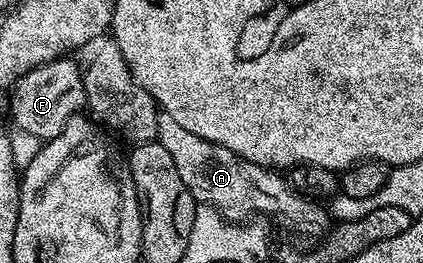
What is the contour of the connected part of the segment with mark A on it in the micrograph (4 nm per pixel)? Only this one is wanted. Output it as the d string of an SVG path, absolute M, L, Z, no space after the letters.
M160 112L157 116L157 132L156 138L162 144L162 148L166 148L166 152L170 152L170 157L174 160L174 168L178 168L178 176L182 176L182 184L186 184L186 188L190 188L190 192L196 198L197 203L203 204L205 206L213 206L218 213L223 214L225 218L229 220L239 219L241 216L240 210L244 214L244 216L265 216L271 218L270 216L278 216L284 222L284 226L286 229L290 230L294 234L298 234L300 236L308 236L310 238L316 238L312 240L321 239L329 229L330 226L330 216L327 211L322 206L318 206L319 204L315 199L311 197L307 197L295 191L289 184L289 181L282 175L282 177L278 176L277 171L267 170L265 167L259 166L258 164L254 164L253 162L248 162L245 158L239 158L234 152L230 152L226 148L222 148L218 144L214 144L210 140L202 140L202 136L194 136L194 132L186 132L186 128L182 128L182 124L177 124L174 120L174 116L170 116L169 114Z

